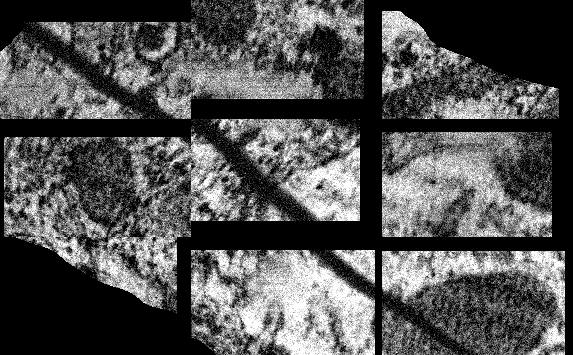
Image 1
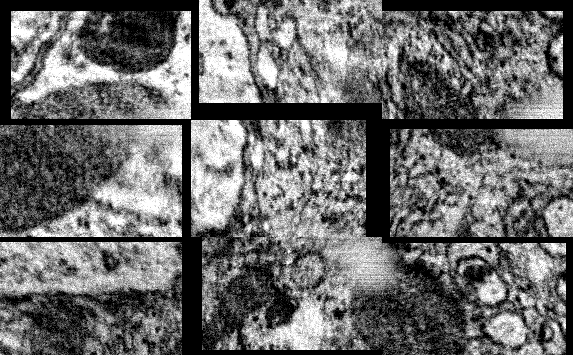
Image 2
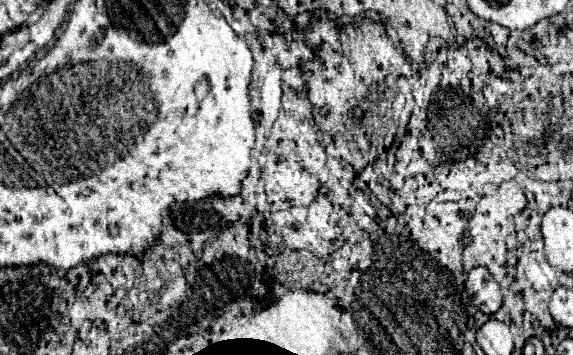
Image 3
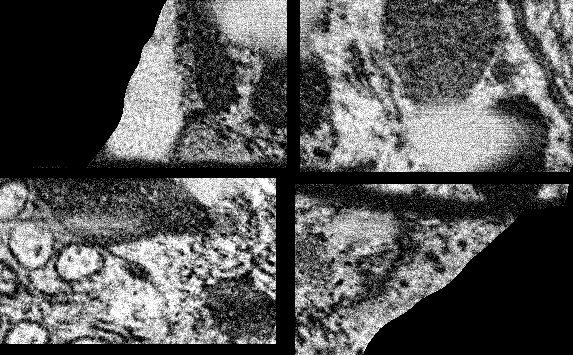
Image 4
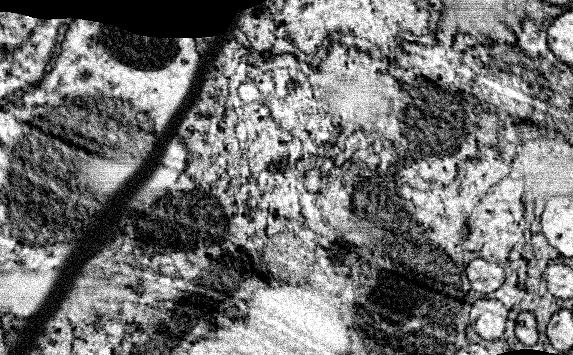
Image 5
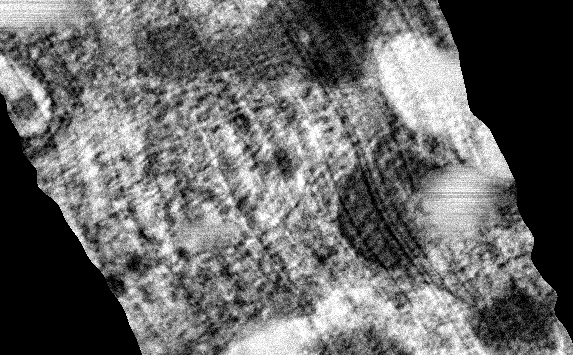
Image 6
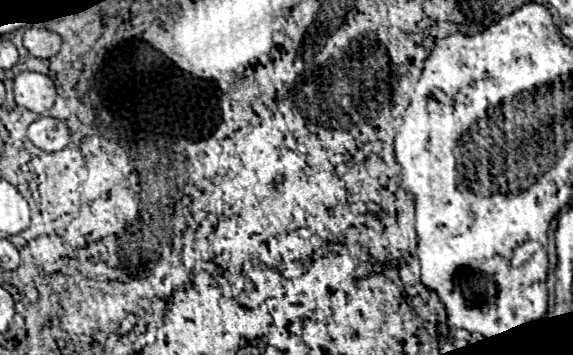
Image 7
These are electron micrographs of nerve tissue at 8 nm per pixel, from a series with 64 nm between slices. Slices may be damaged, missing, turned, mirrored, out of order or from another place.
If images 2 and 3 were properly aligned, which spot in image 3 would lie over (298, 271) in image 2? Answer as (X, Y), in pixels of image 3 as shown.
(286, 267)

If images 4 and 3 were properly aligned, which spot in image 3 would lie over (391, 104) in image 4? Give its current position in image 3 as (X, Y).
(156, 149)

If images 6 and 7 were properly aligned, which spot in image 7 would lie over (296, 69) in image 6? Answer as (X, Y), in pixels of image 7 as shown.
(193, 146)

